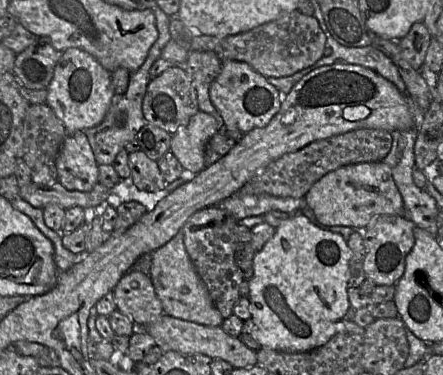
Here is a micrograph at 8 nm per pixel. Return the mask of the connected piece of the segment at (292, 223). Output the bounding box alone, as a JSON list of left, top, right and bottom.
[249,214,351,352]

